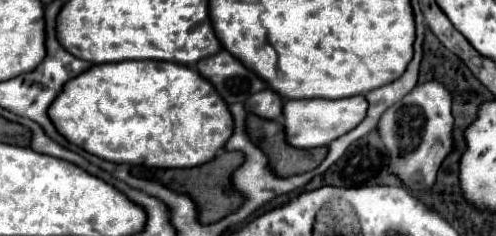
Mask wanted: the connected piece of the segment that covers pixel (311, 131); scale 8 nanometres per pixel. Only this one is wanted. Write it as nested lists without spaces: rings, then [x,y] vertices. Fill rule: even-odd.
[[[347,97],[347,99],[301,99],[301,101],[285,101],[283,115],[285,115],[285,141],[297,149],[313,149],[323,147],[335,141],[337,137],[345,135],[353,127],[363,121],[367,113],[365,97]]]

